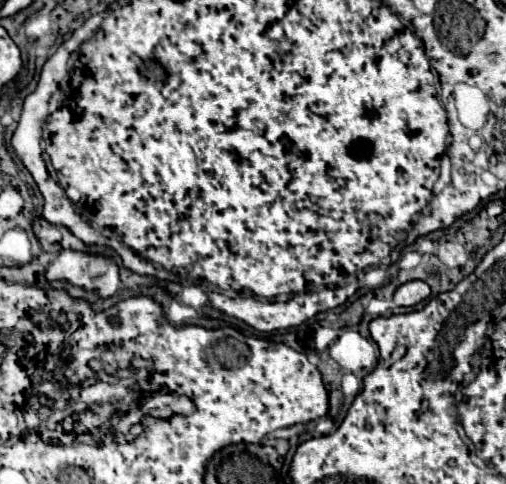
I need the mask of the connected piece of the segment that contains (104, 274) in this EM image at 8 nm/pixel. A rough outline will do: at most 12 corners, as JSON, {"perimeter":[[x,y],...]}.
{"perimeter":[[64,250],[46,280],[110,298],[118,266],[102,256]]}

